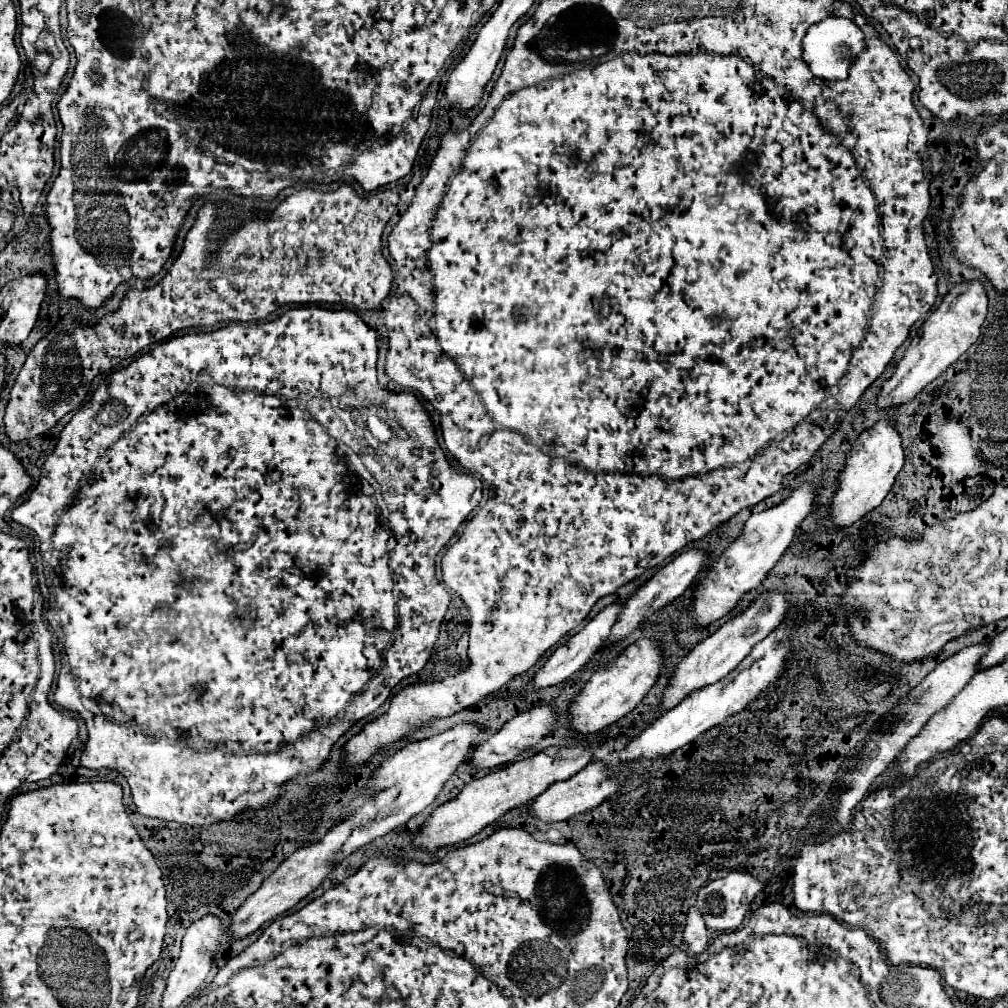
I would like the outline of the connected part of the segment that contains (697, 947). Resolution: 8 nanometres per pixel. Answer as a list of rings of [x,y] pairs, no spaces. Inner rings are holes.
[[[692,907],[688,911],[688,919],[686,919],[686,927],[684,927],[684,943],[688,945],[688,951],[692,955],[700,955],[710,943],[710,931],[706,929],[704,917],[702,917],[700,909],[696,909],[696,907]]]

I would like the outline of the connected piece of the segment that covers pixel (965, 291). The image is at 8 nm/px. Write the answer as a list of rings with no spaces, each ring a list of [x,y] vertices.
[[[972,279],[954,285],[920,327],[918,331],[920,341],[914,341],[914,347],[908,347],[894,375],[882,385],[878,405],[882,407],[902,405],[910,401],[918,391],[922,391],[930,381],[942,375],[944,369],[948,369],[954,361],[958,361],[960,355],[980,337],[980,329],[982,323],[986,321],[986,315],[988,315],[988,297],[982,281]]]

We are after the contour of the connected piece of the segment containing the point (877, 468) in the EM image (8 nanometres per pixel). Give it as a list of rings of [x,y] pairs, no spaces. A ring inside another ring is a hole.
[[[880,419],[874,427],[860,433],[854,441],[850,457],[846,459],[846,469],[840,473],[840,487],[832,497],[828,519],[824,521],[826,529],[848,527],[858,521],[862,515],[878,507],[884,497],[890,493],[896,475],[904,467],[904,449],[902,437],[896,429],[896,419]]]

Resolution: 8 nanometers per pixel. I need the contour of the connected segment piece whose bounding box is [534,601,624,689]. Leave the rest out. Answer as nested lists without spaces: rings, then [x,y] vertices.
[[[620,601],[610,603],[610,605],[604,607],[596,617],[592,617],[590,623],[588,623],[582,631],[578,631],[578,633],[572,635],[564,645],[560,645],[560,647],[550,655],[550,659],[544,663],[544,667],[534,675],[534,689],[542,689],[542,687],[556,685],[556,683],[568,679],[568,677],[570,677],[572,673],[576,673],[578,669],[582,669],[582,667],[594,657],[594,653],[598,653],[598,651],[604,647],[604,641],[606,641],[606,637],[610,635],[612,627],[614,627],[614,623],[616,623],[616,619],[618,619],[618,615],[622,613],[622,607],[624,607],[624,603],[620,603]]]

